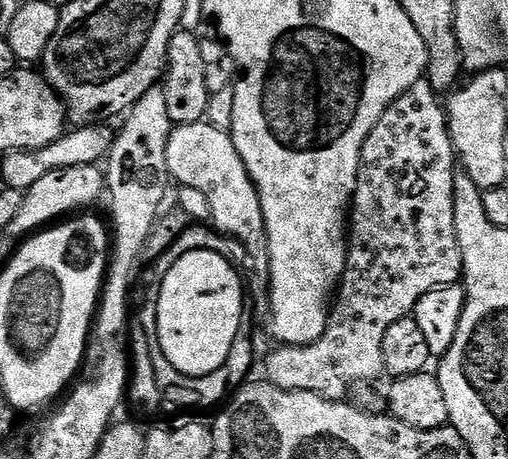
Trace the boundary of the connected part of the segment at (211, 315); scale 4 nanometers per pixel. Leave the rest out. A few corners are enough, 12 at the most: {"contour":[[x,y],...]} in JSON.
{"contour":[[211,250],[161,283],[157,335],[178,373],[231,360],[243,285]]}

